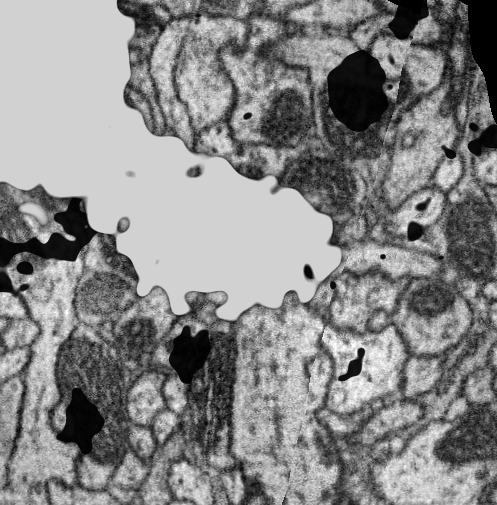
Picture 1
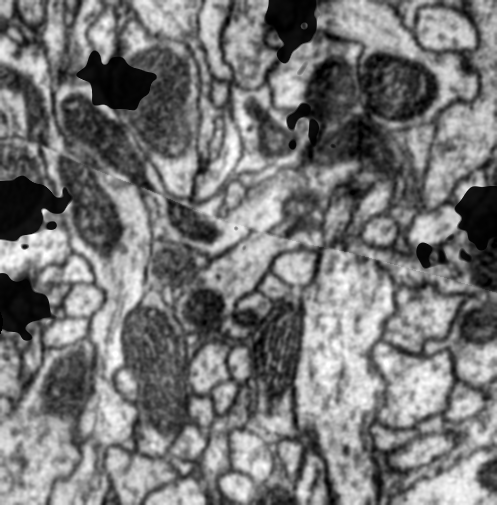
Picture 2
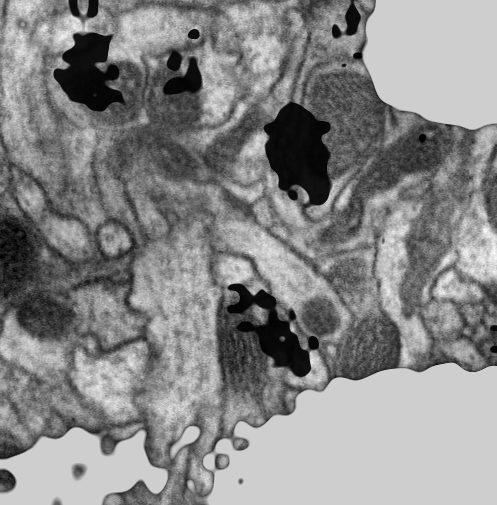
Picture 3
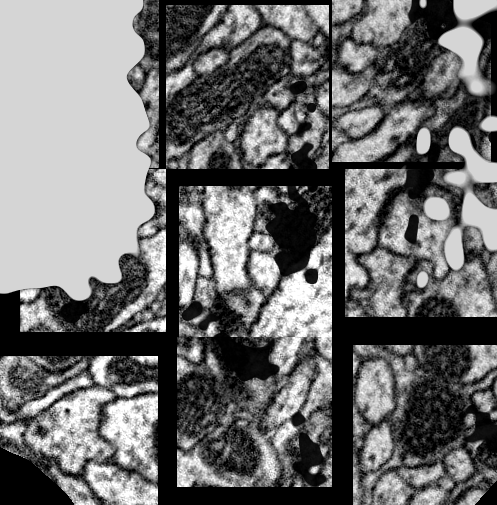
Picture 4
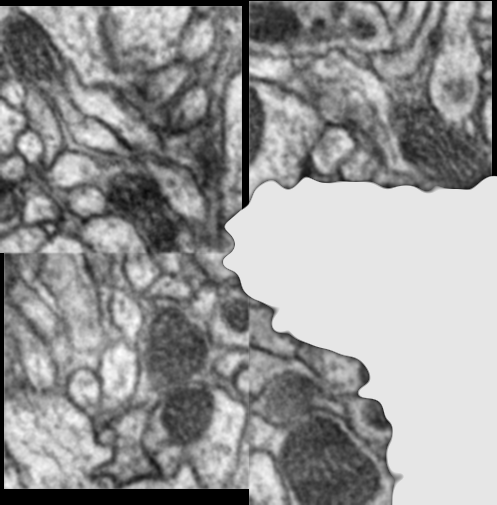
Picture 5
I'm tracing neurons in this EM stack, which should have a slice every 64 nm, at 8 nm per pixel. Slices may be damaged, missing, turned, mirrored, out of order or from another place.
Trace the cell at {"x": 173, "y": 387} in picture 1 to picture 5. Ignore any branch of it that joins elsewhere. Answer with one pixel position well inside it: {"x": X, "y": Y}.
{"x": 10, "y": 89}

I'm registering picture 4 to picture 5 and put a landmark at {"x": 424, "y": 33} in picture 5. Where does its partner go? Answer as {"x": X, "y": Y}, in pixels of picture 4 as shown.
{"x": 196, "y": 232}

